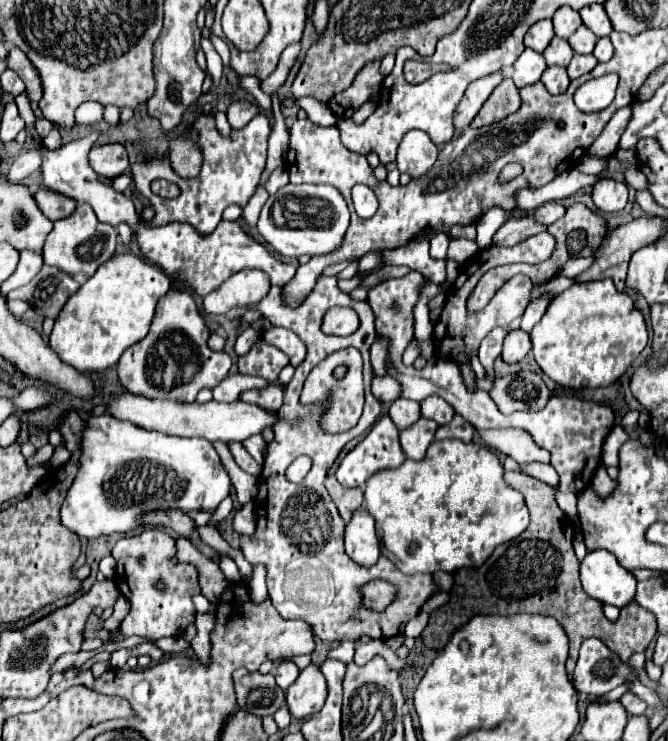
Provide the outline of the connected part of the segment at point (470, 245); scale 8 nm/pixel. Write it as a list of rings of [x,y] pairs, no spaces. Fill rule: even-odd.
[[[451,239],[447,257],[449,257],[449,259],[455,259],[455,261],[467,261],[467,259],[471,259],[477,251],[479,251],[479,249],[477,249],[477,243],[475,243],[475,241],[469,241],[469,239]]]

